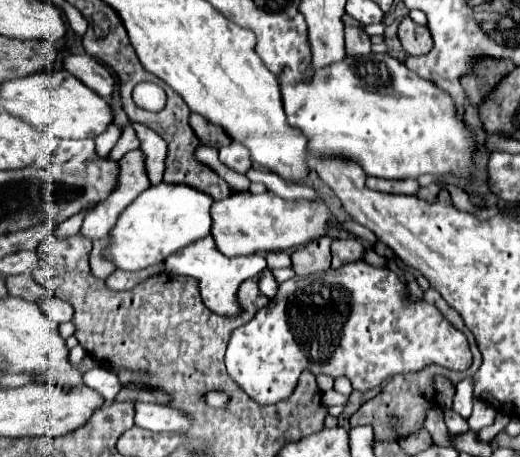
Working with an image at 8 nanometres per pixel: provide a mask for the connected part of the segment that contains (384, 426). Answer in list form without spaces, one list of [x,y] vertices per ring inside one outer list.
[[[435,289],[425,291],[425,297],[423,297],[423,299],[429,301],[429,303],[433,303],[435,307],[439,307],[439,311],[445,315],[445,319],[466,335],[473,356],[471,366],[467,371],[455,373],[455,371],[443,369],[443,367],[439,367],[439,365],[427,365],[427,369],[421,369],[419,373],[401,375],[401,379],[395,379],[393,387],[383,387],[373,399],[369,399],[367,403],[363,403],[363,405],[351,415],[351,427],[355,427],[355,425],[373,425],[375,437],[379,437],[379,439],[397,439],[397,437],[401,437],[401,435],[407,435],[407,433],[411,433],[411,431],[417,431],[417,429],[423,427],[423,417],[425,417],[427,409],[431,409],[431,407],[435,405],[433,387],[431,387],[433,377],[435,377],[435,375],[445,375],[447,379],[451,379],[451,381],[457,385],[459,381],[463,381],[466,377],[473,376],[479,369],[482,363],[482,356],[477,347],[474,335],[465,327],[463,319],[445,303],[445,299],[443,299]]]

